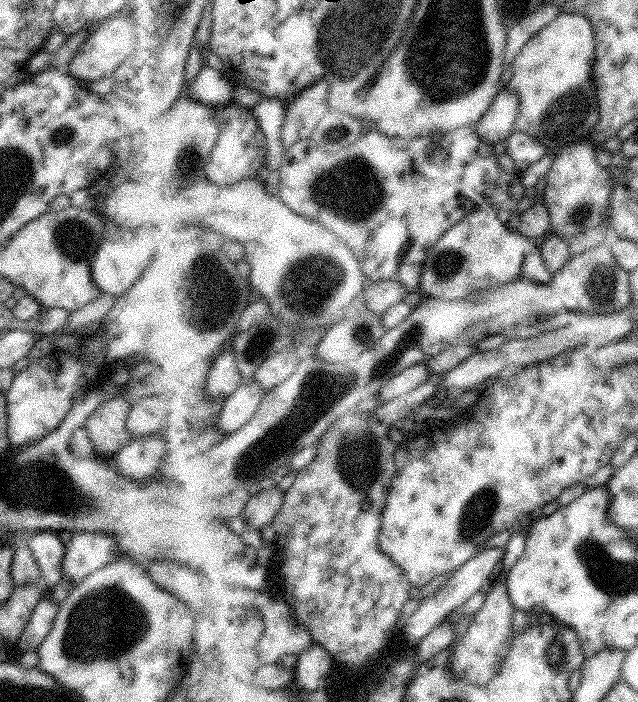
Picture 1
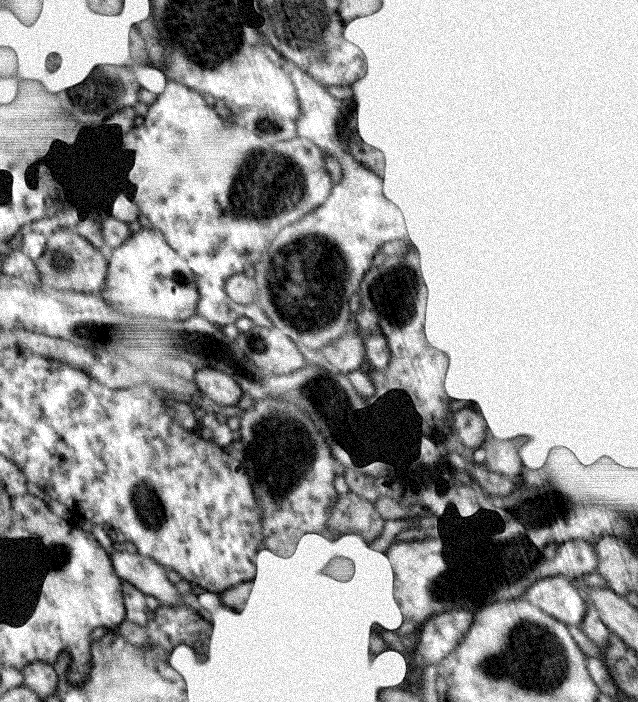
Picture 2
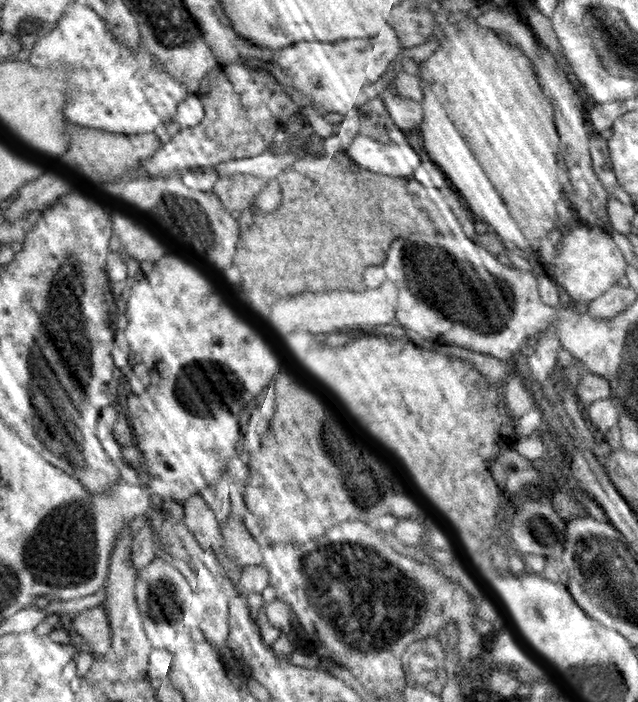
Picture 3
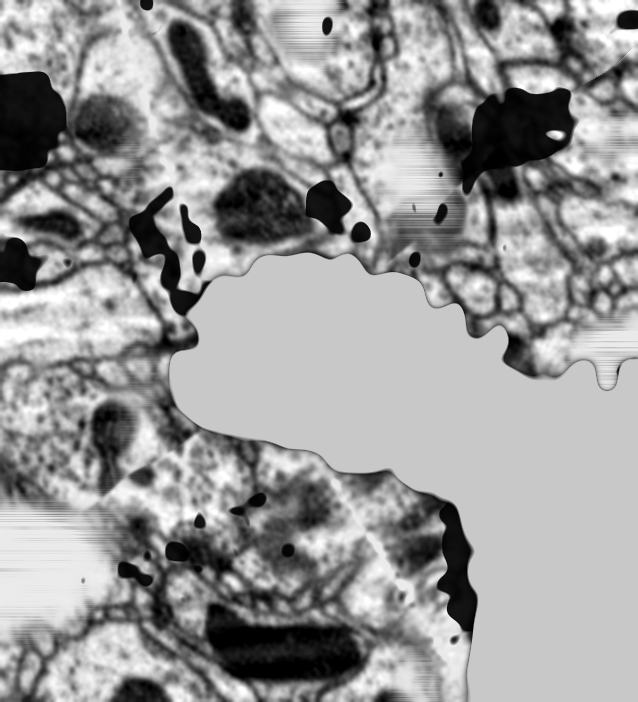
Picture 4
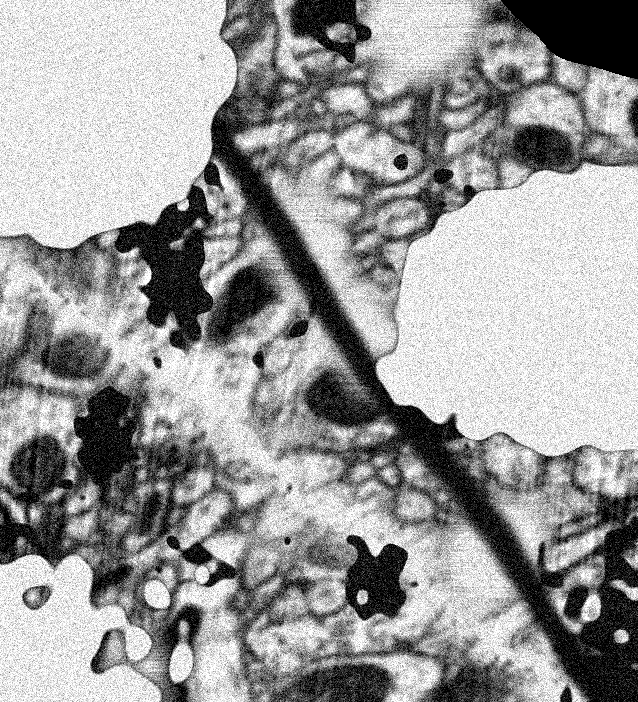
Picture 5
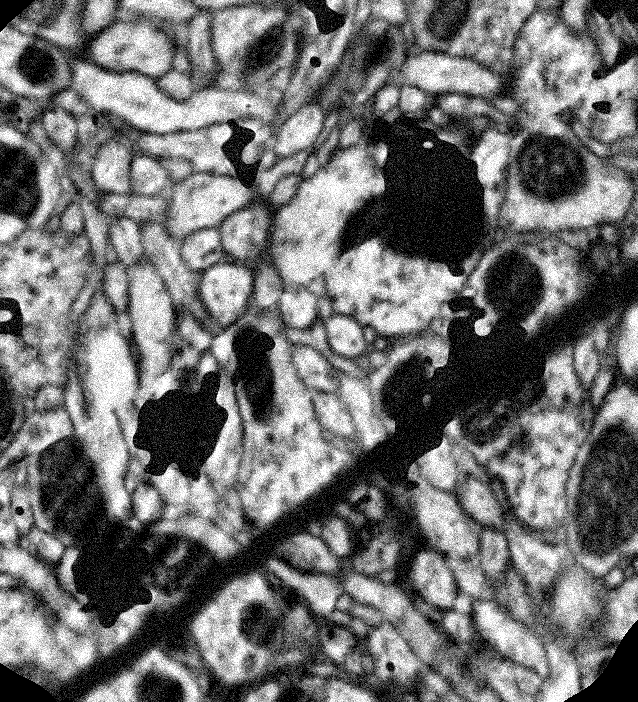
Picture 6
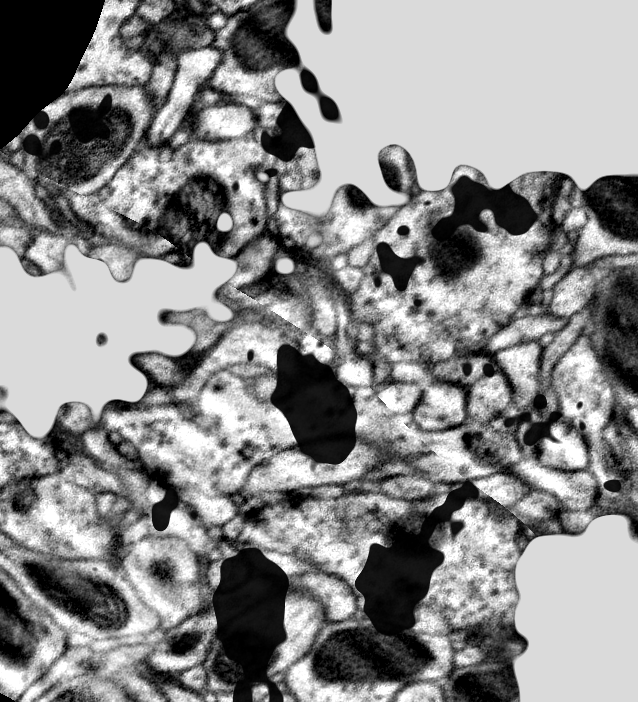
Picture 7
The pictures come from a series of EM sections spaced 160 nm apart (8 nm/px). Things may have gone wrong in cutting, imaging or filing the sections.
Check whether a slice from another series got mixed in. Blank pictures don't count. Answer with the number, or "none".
3

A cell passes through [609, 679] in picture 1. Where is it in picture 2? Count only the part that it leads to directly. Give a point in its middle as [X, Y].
[41, 679]

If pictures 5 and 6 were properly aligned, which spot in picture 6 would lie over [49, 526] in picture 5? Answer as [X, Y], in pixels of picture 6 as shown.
[333, 649]

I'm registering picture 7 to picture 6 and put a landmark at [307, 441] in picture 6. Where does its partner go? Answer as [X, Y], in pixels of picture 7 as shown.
[236, 405]

